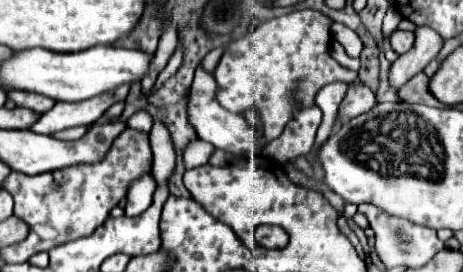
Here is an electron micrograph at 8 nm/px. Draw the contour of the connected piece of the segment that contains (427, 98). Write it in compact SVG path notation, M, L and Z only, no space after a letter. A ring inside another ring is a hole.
M417 73L415 79L411 79L403 89L399 89L399 97L405 103L423 103L423 105L433 105L433 107L445 107L429 91L429 77L425 73Z

